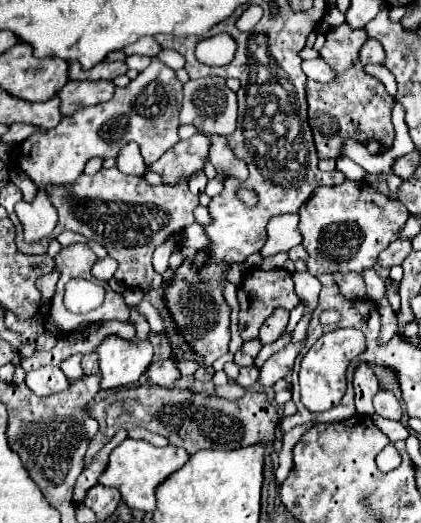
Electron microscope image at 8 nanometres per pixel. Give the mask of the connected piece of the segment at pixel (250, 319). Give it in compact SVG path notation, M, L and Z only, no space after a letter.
M250 267L246 271L246 275L242 277L240 285L238 285L238 305L240 305L240 313L238 313L238 329L240 329L240 337L242 339L252 339L258 335L260 325L264 323L264 319L272 313L274 307L284 307L288 311L292 311L298 303L298 297L294 293L294 281L292 275L286 269L272 269L272 271L262 271L260 267Z

